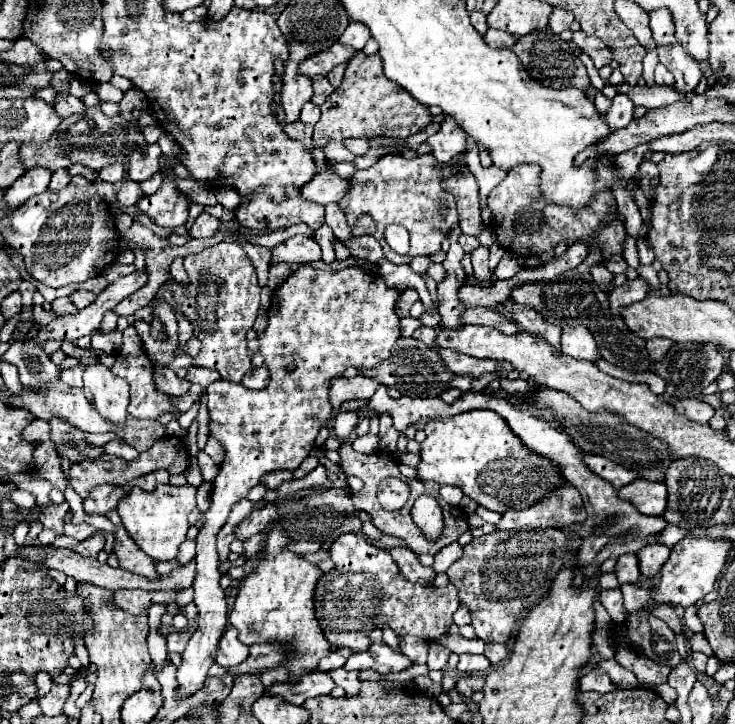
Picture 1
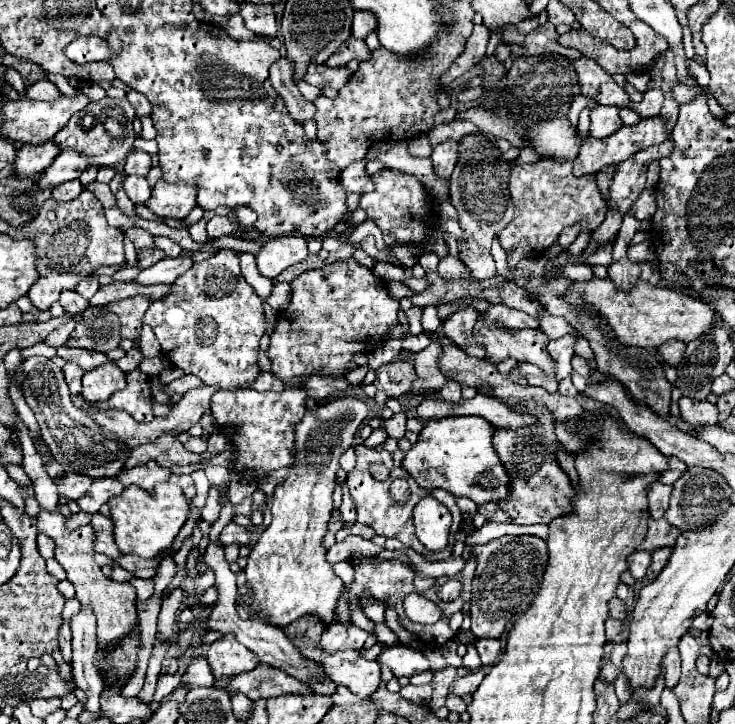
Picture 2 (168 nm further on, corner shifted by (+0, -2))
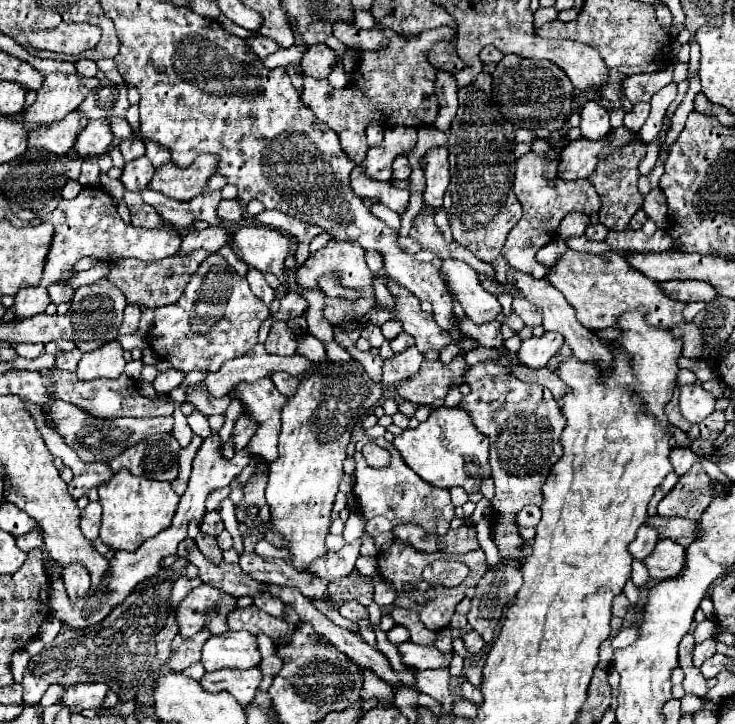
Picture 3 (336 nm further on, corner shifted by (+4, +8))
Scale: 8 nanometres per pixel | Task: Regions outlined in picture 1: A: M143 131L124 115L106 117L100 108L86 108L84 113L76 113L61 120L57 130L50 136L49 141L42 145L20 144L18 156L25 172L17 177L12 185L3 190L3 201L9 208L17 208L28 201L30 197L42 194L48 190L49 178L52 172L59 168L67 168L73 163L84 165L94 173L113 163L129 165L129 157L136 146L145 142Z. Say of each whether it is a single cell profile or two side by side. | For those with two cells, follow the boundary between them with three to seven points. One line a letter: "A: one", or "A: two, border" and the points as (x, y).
A: two, border (25, 170), (42, 167), (52, 171)

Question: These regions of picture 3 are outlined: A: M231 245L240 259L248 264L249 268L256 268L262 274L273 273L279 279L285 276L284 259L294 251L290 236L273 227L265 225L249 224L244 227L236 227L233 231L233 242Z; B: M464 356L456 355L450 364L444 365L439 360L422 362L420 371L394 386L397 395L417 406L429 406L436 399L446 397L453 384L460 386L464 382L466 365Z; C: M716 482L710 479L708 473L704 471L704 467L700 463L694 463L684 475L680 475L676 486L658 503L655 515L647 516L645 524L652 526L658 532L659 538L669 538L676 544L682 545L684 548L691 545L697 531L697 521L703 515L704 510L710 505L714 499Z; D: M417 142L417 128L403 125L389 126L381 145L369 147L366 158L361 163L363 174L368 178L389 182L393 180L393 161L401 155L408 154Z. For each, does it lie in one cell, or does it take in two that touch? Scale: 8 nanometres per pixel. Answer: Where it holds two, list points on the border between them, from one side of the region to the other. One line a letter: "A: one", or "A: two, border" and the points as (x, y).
A: one
B: one
C: two, border (656, 514), (691, 518), (696, 522)
D: one

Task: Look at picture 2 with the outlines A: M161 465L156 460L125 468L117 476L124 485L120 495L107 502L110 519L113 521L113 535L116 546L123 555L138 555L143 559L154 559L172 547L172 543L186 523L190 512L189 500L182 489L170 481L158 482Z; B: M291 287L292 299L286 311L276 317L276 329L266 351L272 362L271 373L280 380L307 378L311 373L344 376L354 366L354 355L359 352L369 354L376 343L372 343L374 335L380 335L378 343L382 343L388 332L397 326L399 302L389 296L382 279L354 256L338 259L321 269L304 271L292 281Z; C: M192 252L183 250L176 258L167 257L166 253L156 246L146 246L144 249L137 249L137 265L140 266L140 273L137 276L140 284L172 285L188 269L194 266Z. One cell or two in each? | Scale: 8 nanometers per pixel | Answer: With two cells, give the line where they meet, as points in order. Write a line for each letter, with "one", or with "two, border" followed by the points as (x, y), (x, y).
A: two, border (157, 481), (150, 490), (145, 490), (136, 484), (129, 484), (125, 487)
B: one
C: two, border (166, 258), (162, 258), (141, 270)

